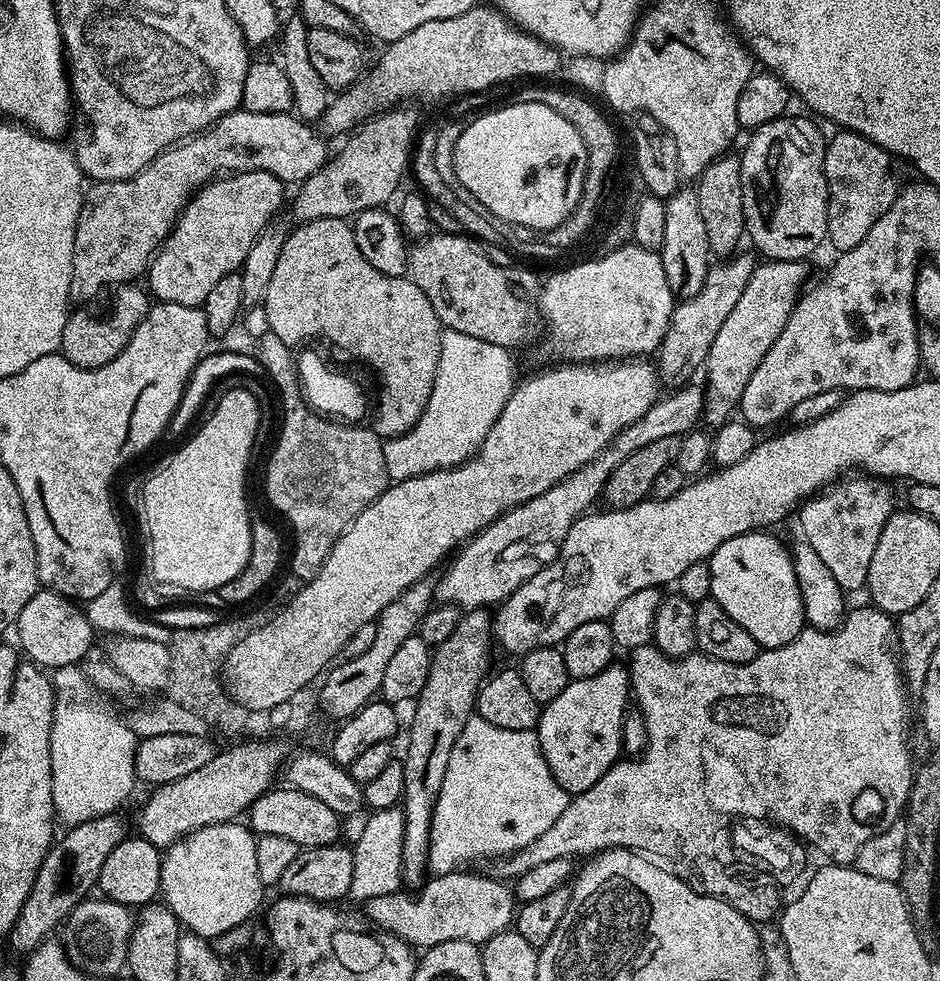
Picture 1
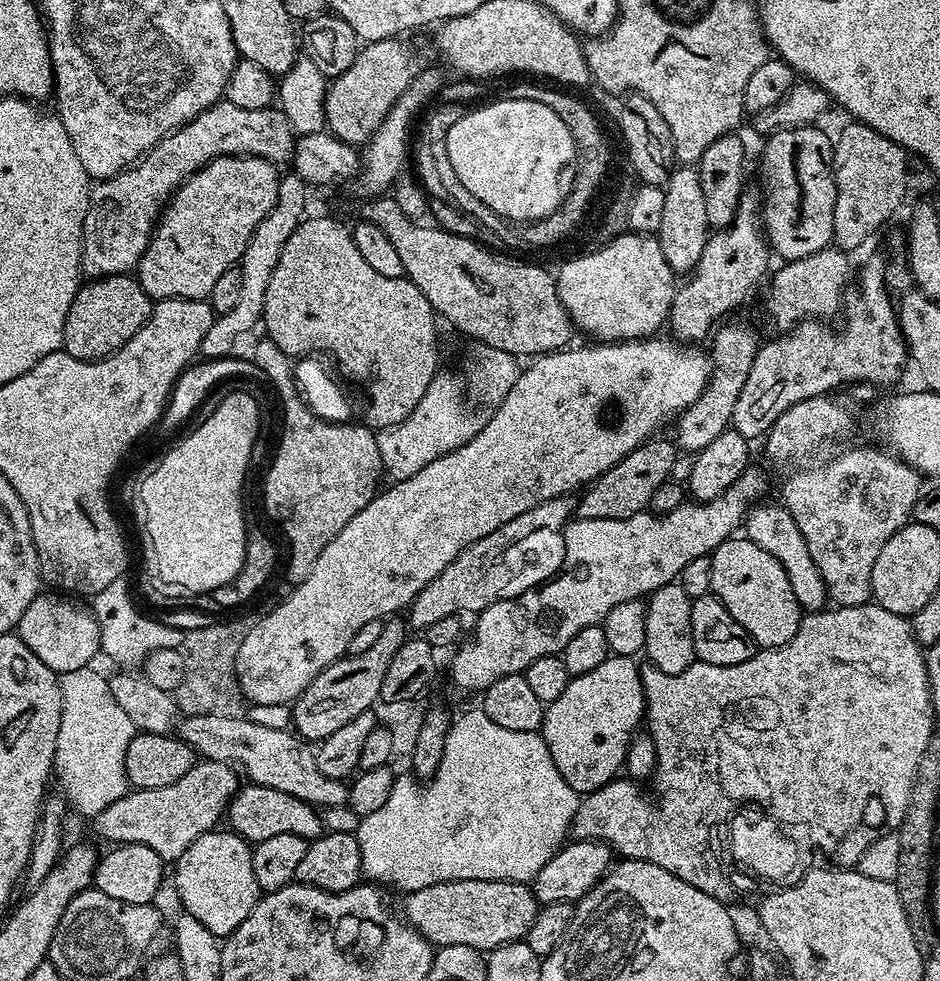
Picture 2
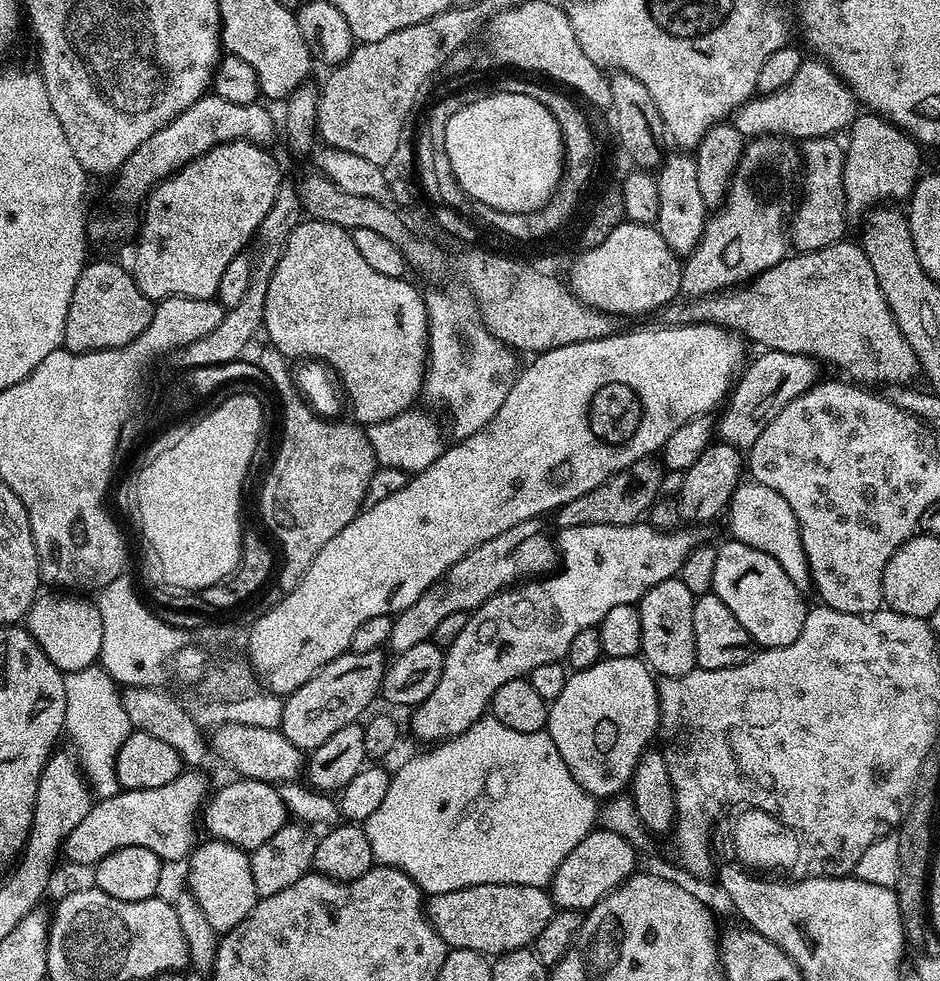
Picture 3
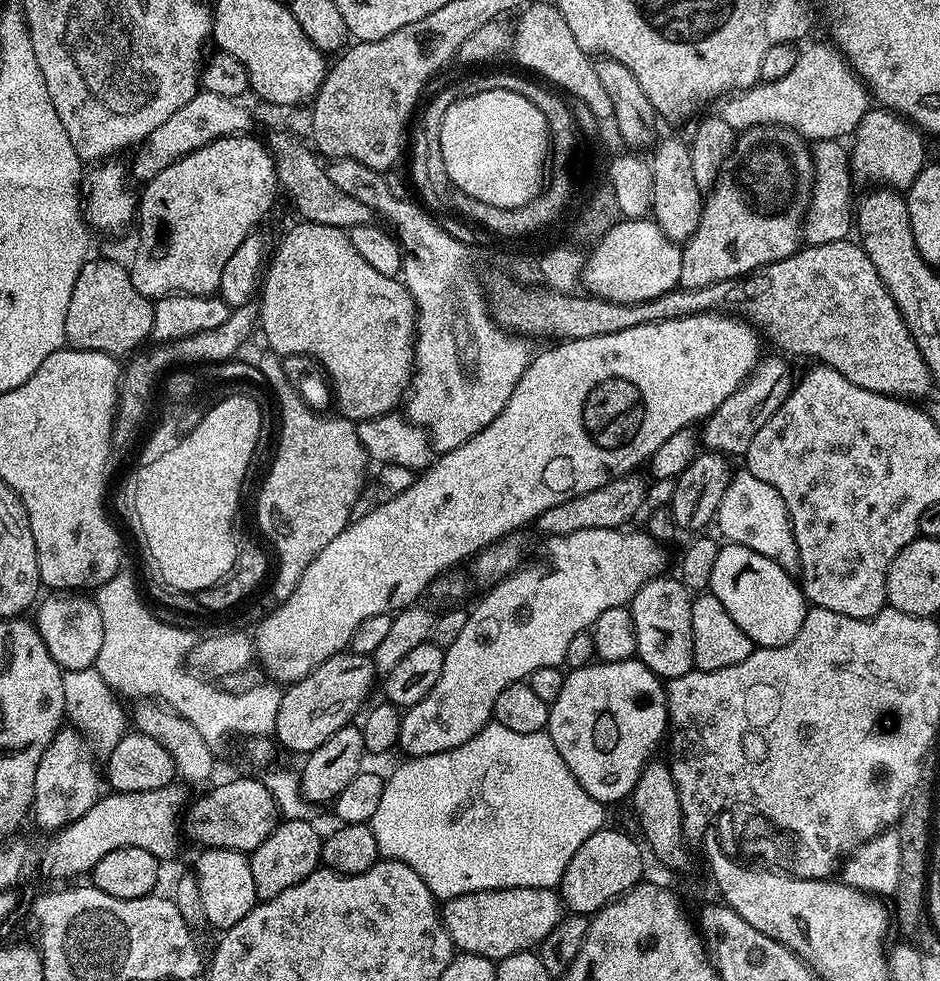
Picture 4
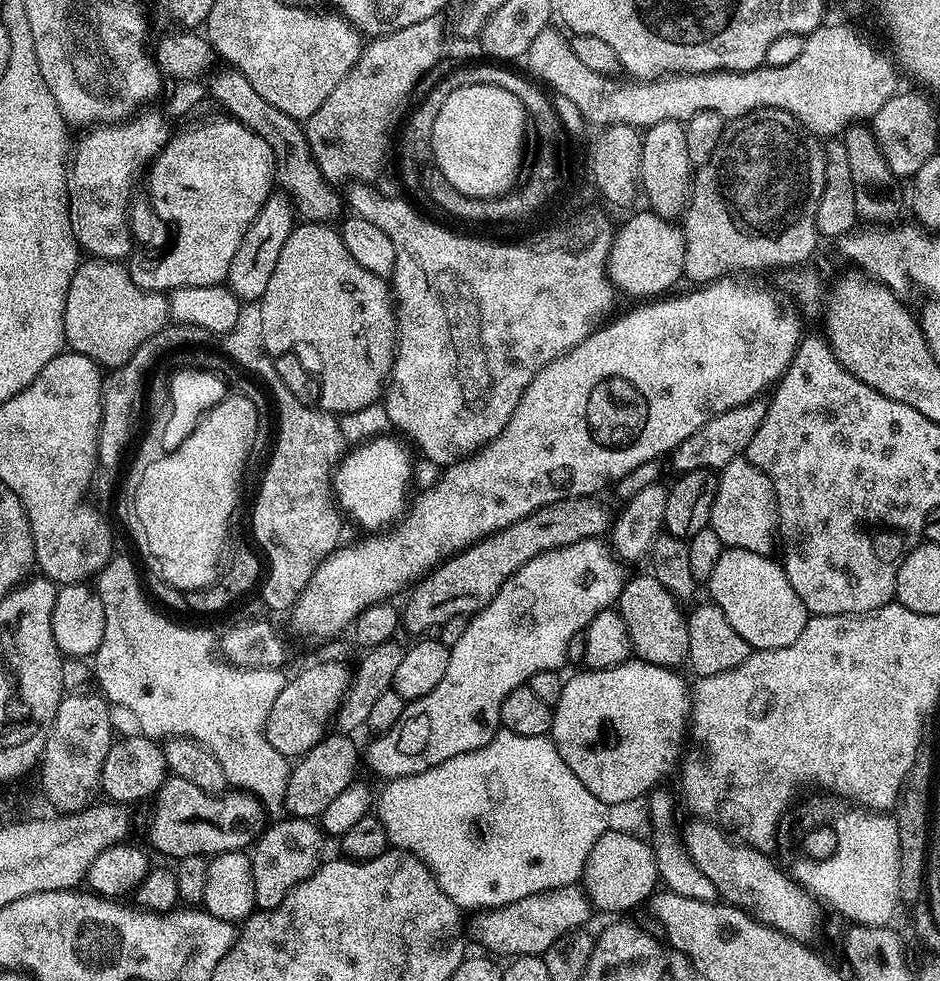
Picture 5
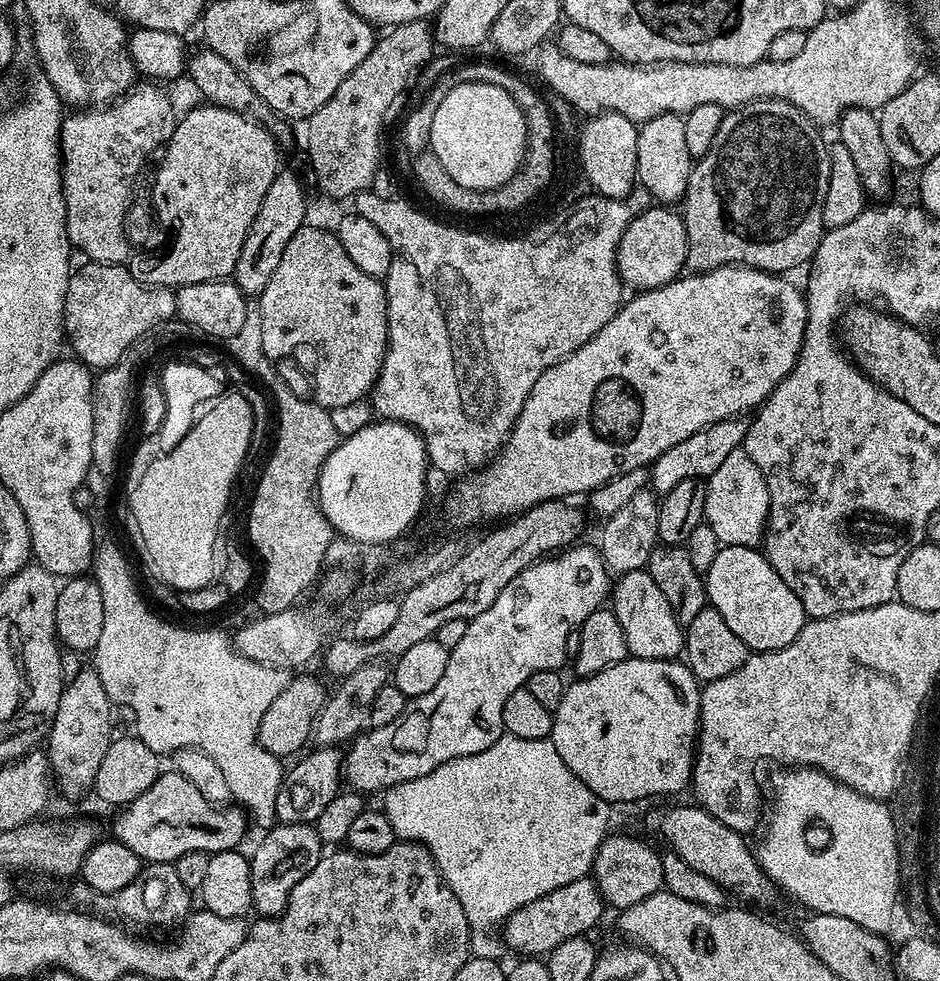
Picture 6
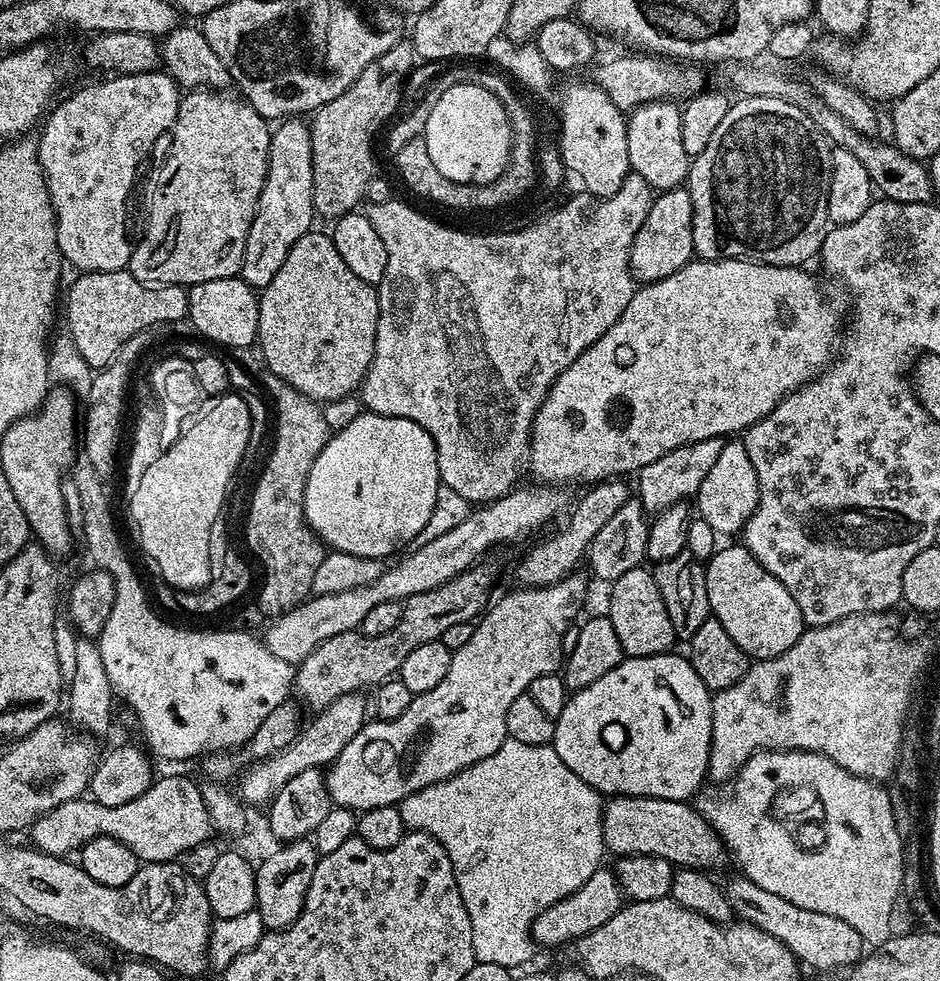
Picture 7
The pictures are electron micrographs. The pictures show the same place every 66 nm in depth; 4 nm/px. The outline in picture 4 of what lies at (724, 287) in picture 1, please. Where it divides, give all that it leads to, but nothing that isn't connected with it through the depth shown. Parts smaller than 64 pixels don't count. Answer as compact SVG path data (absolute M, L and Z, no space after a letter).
M759 124L743 129L737 135L732 152L720 168L716 181L704 196L704 209L700 211L692 237L683 241L679 287L705 288L723 280L743 278L757 268L800 251L804 235L804 215L808 213L812 187L815 185L814 152L803 136L781 124Z

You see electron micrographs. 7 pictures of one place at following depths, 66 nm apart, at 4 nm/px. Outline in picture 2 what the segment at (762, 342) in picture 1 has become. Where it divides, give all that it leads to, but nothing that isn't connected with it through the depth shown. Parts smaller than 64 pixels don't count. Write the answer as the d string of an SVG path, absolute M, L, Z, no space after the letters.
M727 324L720 326L725 328L717 327L711 337L710 371L702 394L690 407L679 413L675 421L674 443L681 453L695 454L702 451L710 446L710 442L714 442L714 438L718 438L718 434L730 427L734 402L738 402L738 394L746 384L746 374L750 374L750 366L754 366L756 350L762 343L761 337L756 337L755 330L744 324Z

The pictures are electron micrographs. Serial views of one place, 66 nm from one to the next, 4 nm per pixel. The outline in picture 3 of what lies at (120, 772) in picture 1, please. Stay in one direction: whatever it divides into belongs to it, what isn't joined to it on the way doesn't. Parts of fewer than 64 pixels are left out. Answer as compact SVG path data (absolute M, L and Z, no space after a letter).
M91 666L67 673L64 677L64 687L66 691L66 718L64 719L66 736L72 740L71 747L80 763L81 771L89 783L93 793L99 798L113 797L120 791L117 782L117 754L123 742L133 731L132 723L126 715L123 697L116 682L106 674L106 670L99 666Z

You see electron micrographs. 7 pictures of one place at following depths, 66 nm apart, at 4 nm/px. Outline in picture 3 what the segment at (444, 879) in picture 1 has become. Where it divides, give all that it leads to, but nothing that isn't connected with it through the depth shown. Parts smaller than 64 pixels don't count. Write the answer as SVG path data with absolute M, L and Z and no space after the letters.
M479 884L431 897L426 911L428 921L449 949L474 950L495 958L535 945L538 934L546 930L554 915L554 905L549 893L538 886Z

